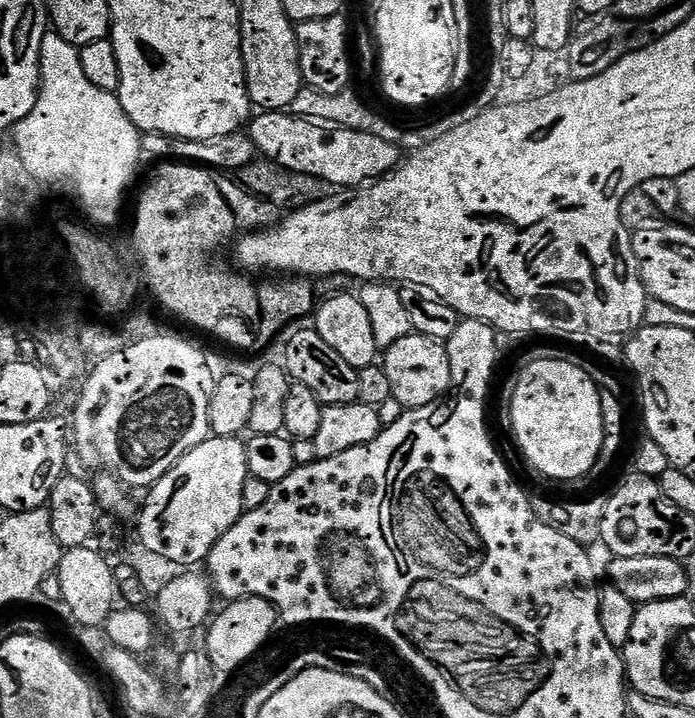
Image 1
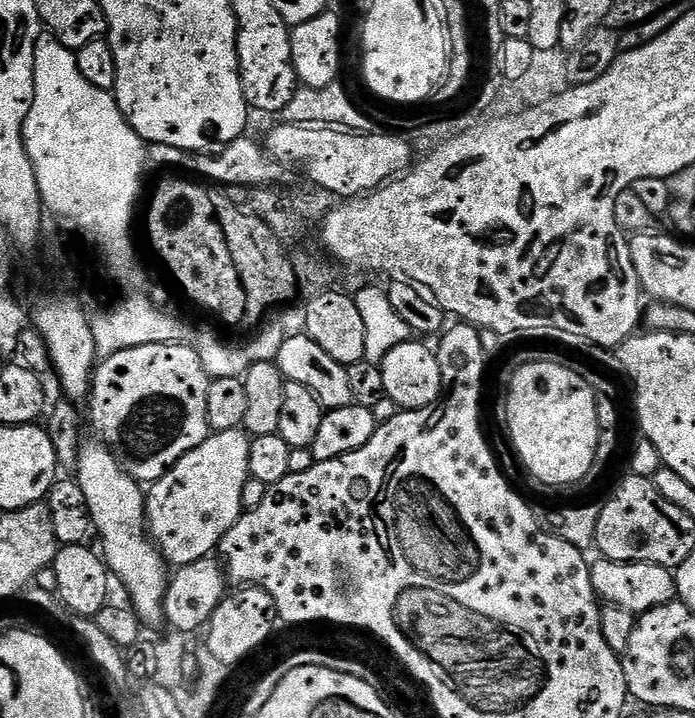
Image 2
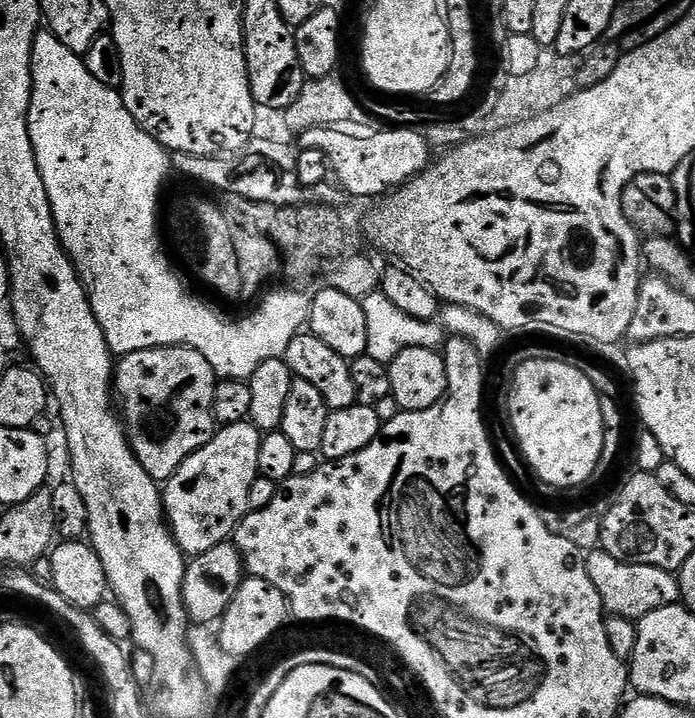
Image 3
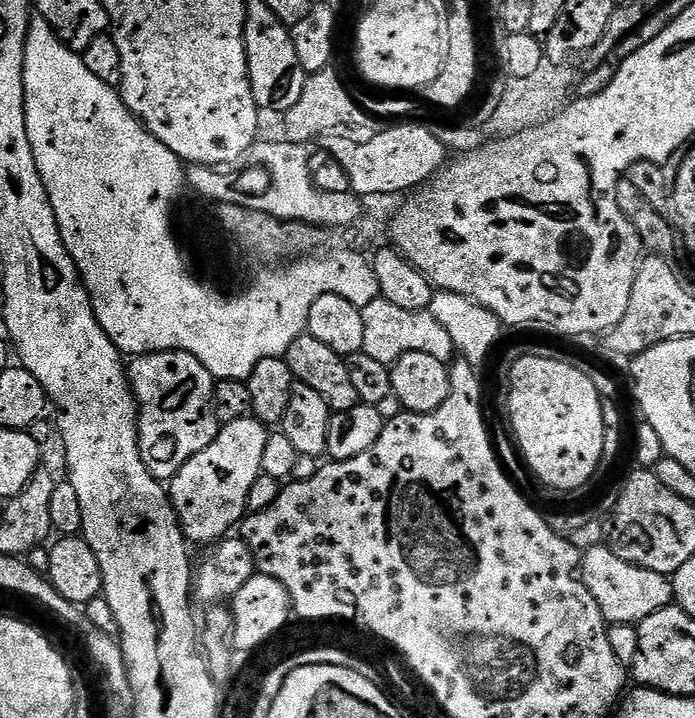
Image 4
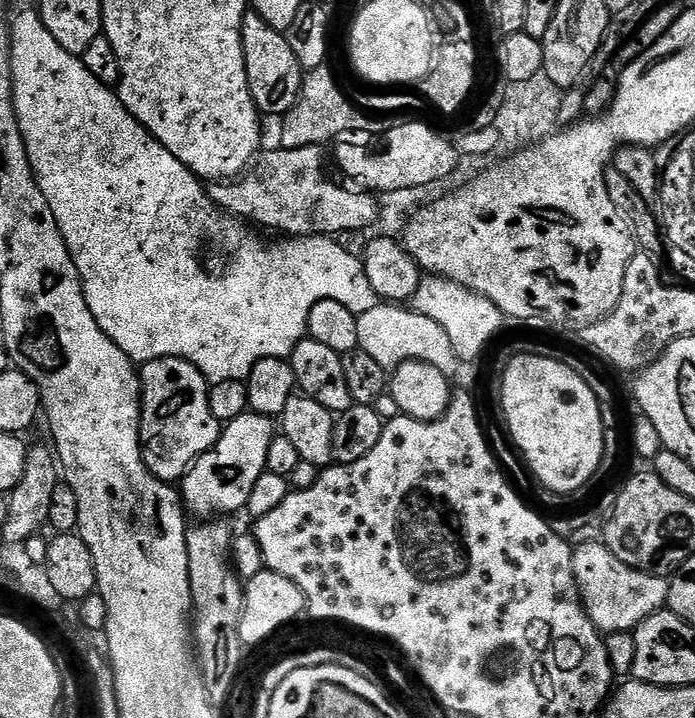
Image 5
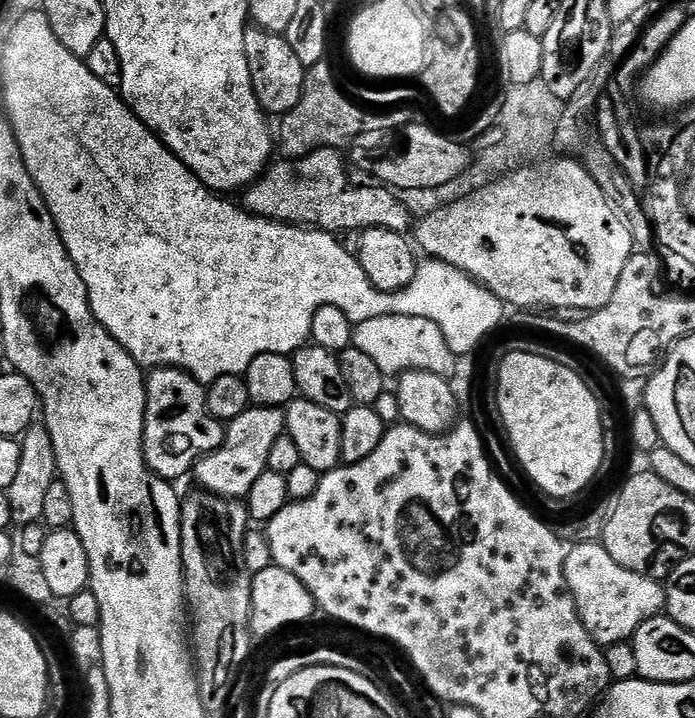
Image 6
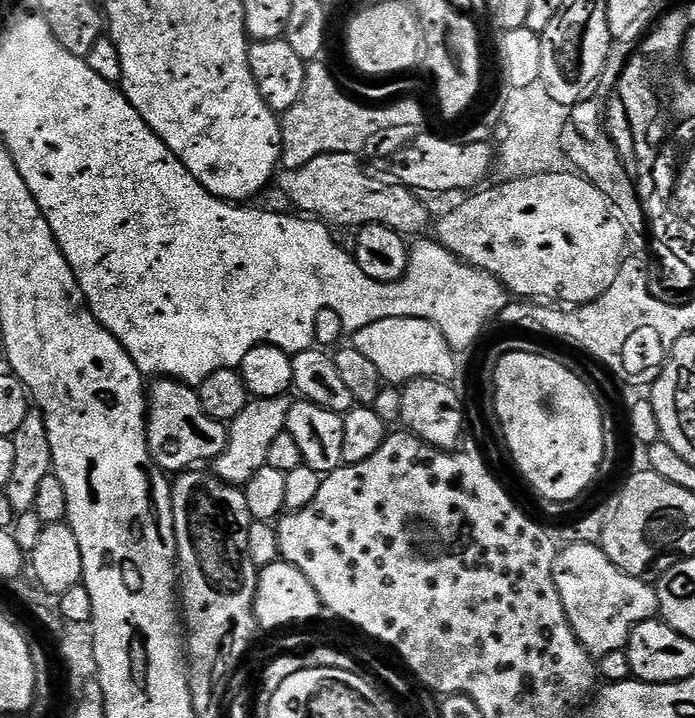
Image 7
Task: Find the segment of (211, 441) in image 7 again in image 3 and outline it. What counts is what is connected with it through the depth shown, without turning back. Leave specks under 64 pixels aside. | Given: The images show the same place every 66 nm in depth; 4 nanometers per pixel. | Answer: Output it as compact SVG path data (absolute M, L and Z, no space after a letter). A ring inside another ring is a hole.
M151 348L115 361L114 396L128 433L128 445L153 480L167 482L190 454L216 435L218 425L212 407L217 383L210 362L193 348Z

